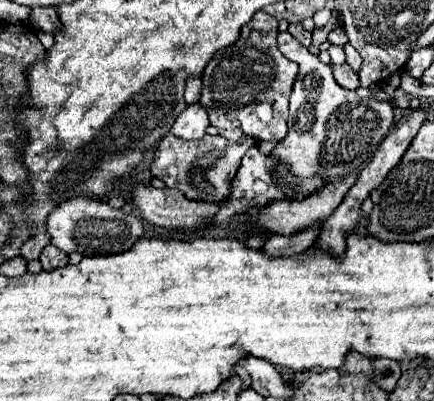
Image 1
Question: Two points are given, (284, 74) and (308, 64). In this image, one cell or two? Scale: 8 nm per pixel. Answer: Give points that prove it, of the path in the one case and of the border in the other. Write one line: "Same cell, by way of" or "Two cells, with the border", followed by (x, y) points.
Two cells, with the border (279, 142), (287, 135), (290, 96), (297, 73), (299, 72), (297, 63), (289, 61), (279, 51), (277, 37), (280, 33)

